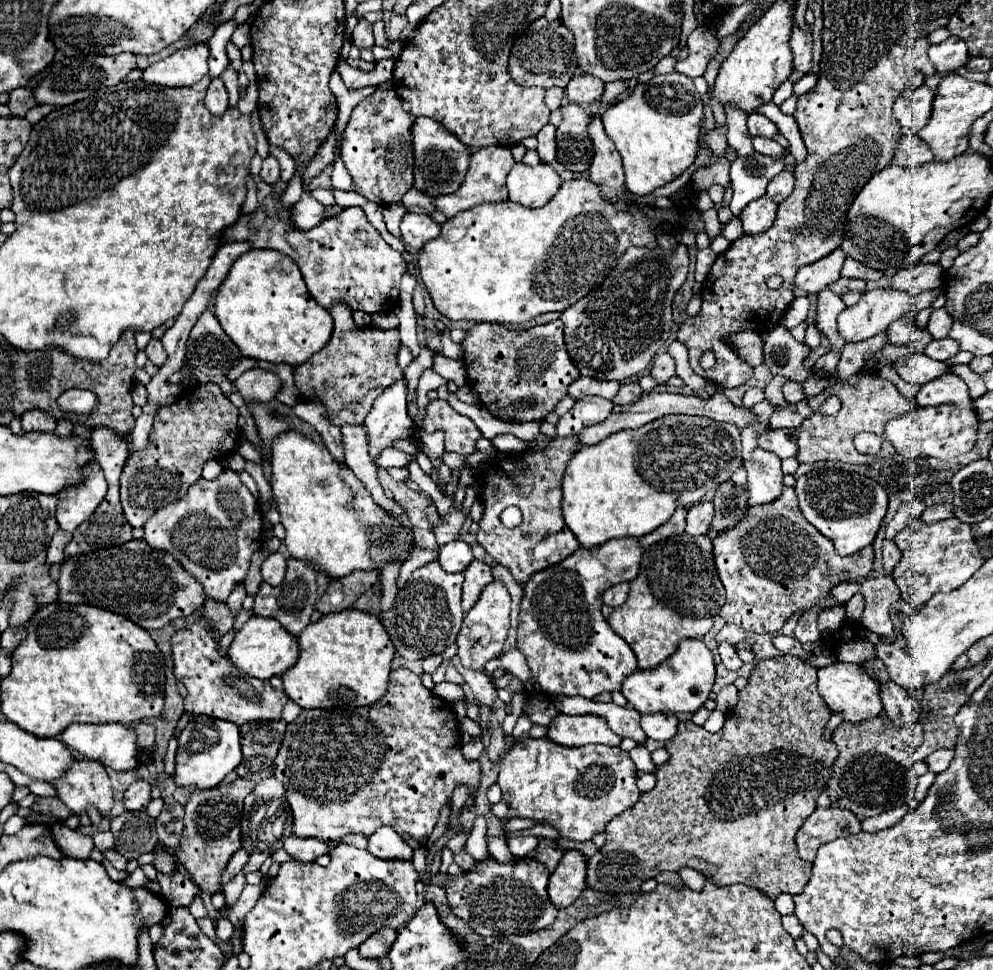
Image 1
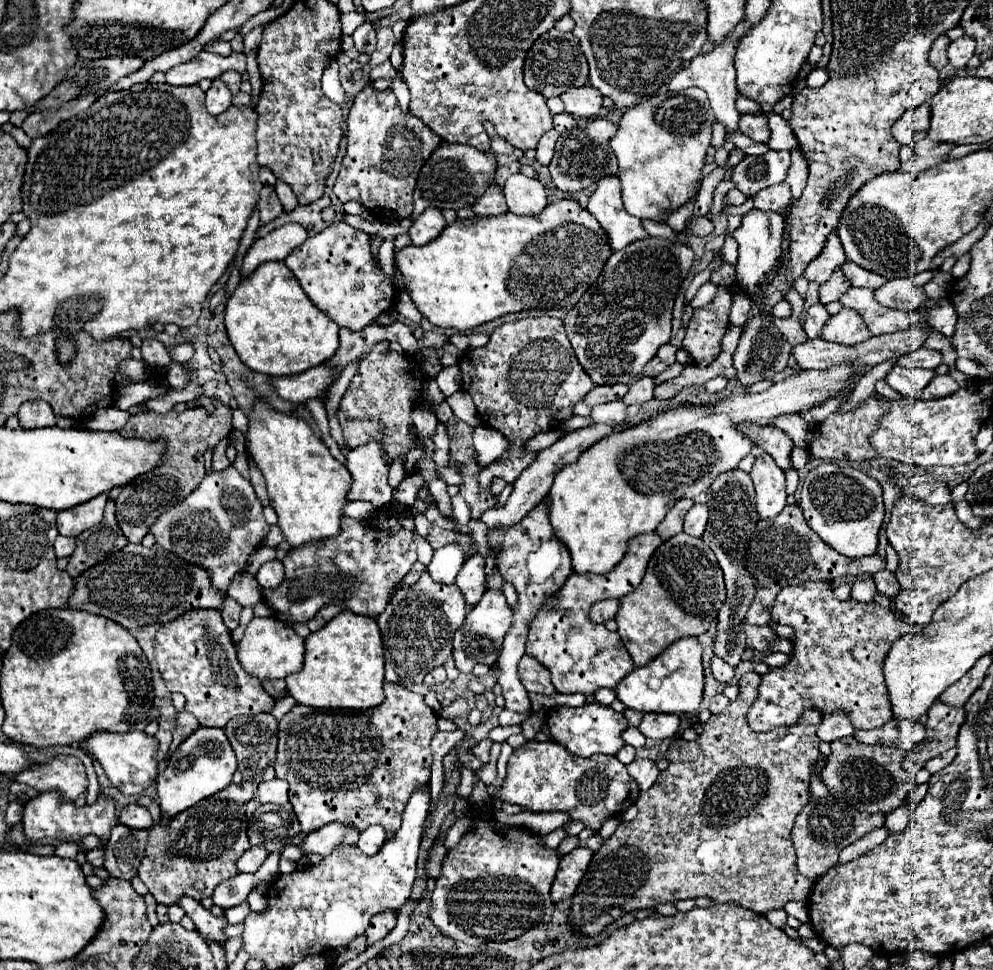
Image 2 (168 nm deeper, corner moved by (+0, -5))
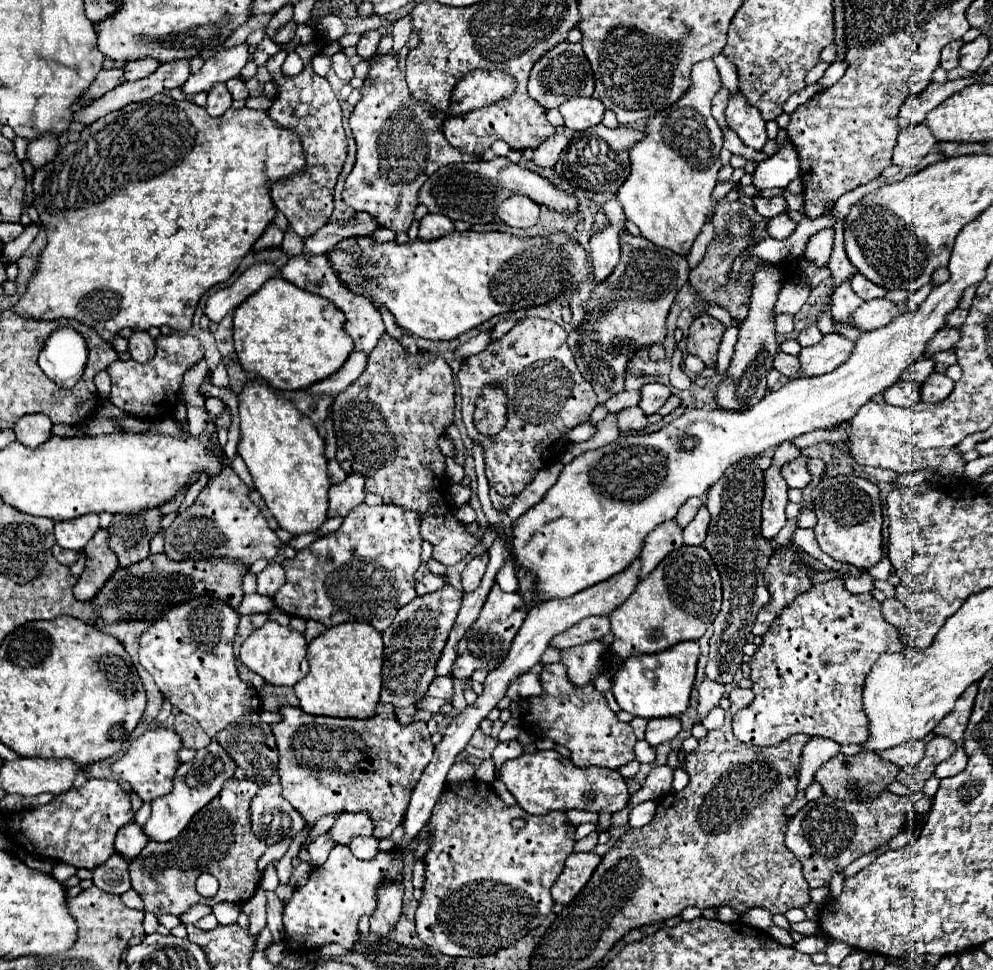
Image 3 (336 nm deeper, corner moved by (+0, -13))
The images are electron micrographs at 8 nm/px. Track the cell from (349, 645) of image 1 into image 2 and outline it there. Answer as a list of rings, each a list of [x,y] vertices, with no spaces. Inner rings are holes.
[[[350,610],[334,616],[324,628],[306,638],[306,656],[300,672],[286,676],[288,694],[304,706],[368,710],[382,704],[384,648],[374,618]]]

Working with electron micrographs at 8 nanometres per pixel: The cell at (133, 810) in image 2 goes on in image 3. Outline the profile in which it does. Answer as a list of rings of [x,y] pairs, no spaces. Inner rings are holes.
[[[132,822],[132,824],[124,826],[124,828],[120,828],[120,832],[118,832],[116,840],[114,840],[114,850],[122,858],[132,860],[132,858],[136,858],[142,852],[146,842],[148,842],[148,838],[142,832],[142,828],[136,822]]]

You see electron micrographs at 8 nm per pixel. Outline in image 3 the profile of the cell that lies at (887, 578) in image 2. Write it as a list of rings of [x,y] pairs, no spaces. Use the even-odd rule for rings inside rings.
[[[890,598],[890,600],[884,600],[882,602],[882,614],[884,618],[896,626],[896,628],[902,628],[904,632],[910,630],[910,612],[896,600],[896,598]]]

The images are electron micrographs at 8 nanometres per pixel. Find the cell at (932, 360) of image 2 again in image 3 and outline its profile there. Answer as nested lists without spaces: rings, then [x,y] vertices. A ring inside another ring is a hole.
[[[922,358],[922,360],[916,360],[914,364],[910,364],[910,368],[906,368],[900,378],[922,384],[932,372],[934,372],[934,362],[930,358]]]

